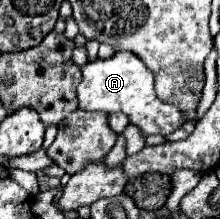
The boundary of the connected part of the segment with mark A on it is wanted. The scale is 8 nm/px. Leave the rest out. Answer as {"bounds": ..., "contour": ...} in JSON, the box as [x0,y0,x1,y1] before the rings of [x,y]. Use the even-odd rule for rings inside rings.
{"bounds":[76,52,182,136],"contour":[[[116,52],[108,60],[88,62],[82,68],[82,82],[76,88],[82,110],[102,110],[102,112],[124,112],[132,124],[136,124],[146,136],[162,134],[168,136],[182,126],[182,114],[176,106],[166,104],[154,94],[152,72],[130,52]]]}

